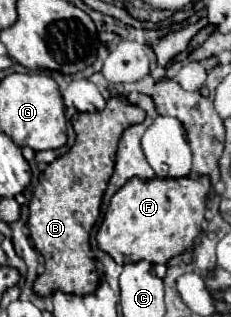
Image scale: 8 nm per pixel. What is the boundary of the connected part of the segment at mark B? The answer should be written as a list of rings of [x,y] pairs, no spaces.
[[[114,96],[108,100],[106,108],[100,112],[92,112],[92,114],[82,114],[78,112],[72,118],[72,126],[76,130],[76,142],[74,146],[68,150],[66,156],[54,160],[52,164],[48,164],[48,168],[44,170],[44,174],[40,176],[40,182],[34,190],[34,196],[30,200],[30,216],[28,216],[28,230],[30,230],[30,238],[36,246],[36,250],[44,256],[44,274],[38,276],[38,280],[34,282],[34,292],[40,296],[48,296],[56,290],[60,292],[68,292],[68,294],[90,294],[94,292],[94,288],[100,284],[100,276],[96,272],[96,264],[94,260],[88,256],[90,252],[90,230],[96,224],[98,216],[100,216],[100,204],[102,204],[102,194],[108,186],[108,180],[112,176],[114,170],[114,156],[116,156],[116,146],[118,140],[122,136],[122,132],[144,120],[144,110],[130,104],[126,98],[122,96]]]

